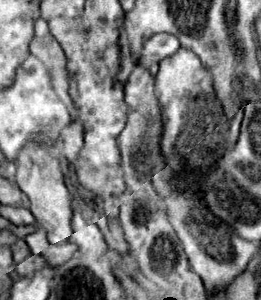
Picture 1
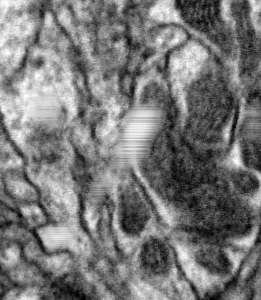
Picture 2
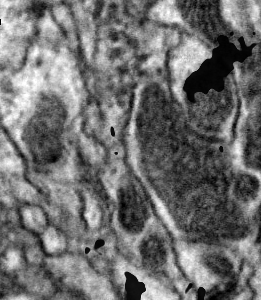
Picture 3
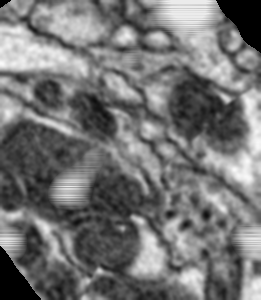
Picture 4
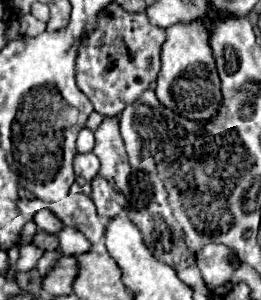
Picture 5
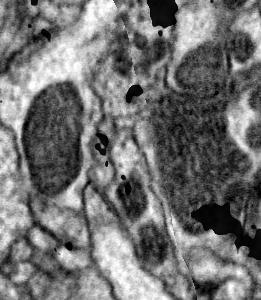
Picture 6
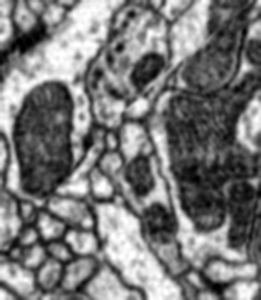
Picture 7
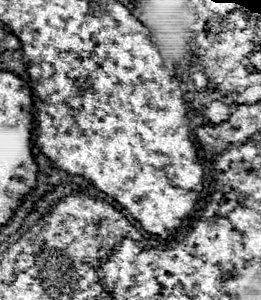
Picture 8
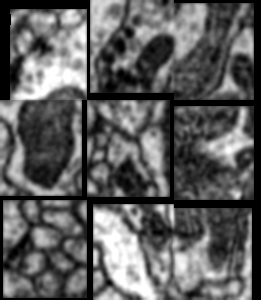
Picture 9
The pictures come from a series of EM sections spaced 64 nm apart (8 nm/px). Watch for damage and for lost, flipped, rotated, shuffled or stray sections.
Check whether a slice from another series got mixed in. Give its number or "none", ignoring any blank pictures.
8

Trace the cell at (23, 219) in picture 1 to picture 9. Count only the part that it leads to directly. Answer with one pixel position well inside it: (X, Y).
(43, 238)

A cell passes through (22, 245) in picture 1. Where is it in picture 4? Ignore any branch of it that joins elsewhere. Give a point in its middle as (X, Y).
(130, 10)

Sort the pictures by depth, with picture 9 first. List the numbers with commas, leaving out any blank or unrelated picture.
9, 7, 6, 5, 4, 3, 2, 1

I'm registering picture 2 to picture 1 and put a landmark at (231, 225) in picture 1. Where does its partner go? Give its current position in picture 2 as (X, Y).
(222, 233)

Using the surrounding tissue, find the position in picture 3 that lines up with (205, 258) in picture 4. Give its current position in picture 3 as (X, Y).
(147, 18)

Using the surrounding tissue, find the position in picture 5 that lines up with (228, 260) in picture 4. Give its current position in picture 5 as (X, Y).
(119, 7)

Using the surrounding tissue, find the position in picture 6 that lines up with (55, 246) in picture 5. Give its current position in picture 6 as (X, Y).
(46, 260)

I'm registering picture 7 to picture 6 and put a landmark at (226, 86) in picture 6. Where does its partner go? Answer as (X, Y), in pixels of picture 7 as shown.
(236, 87)

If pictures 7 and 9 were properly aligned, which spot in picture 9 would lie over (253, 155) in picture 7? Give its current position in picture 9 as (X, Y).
(238, 169)

